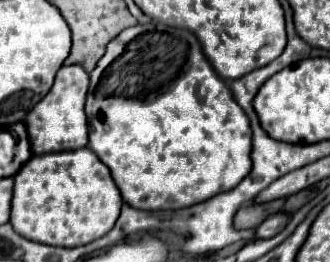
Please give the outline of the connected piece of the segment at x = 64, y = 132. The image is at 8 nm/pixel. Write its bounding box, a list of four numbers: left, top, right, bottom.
[25,67,89,155]

